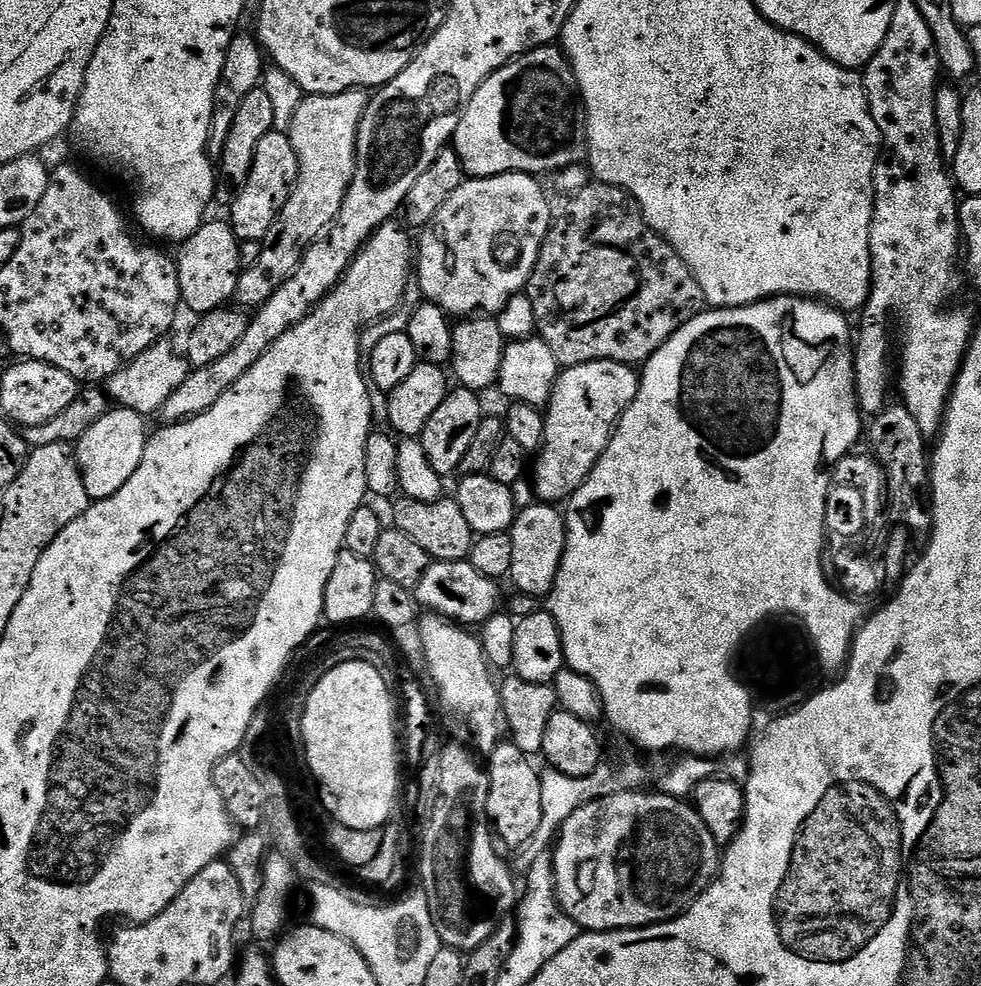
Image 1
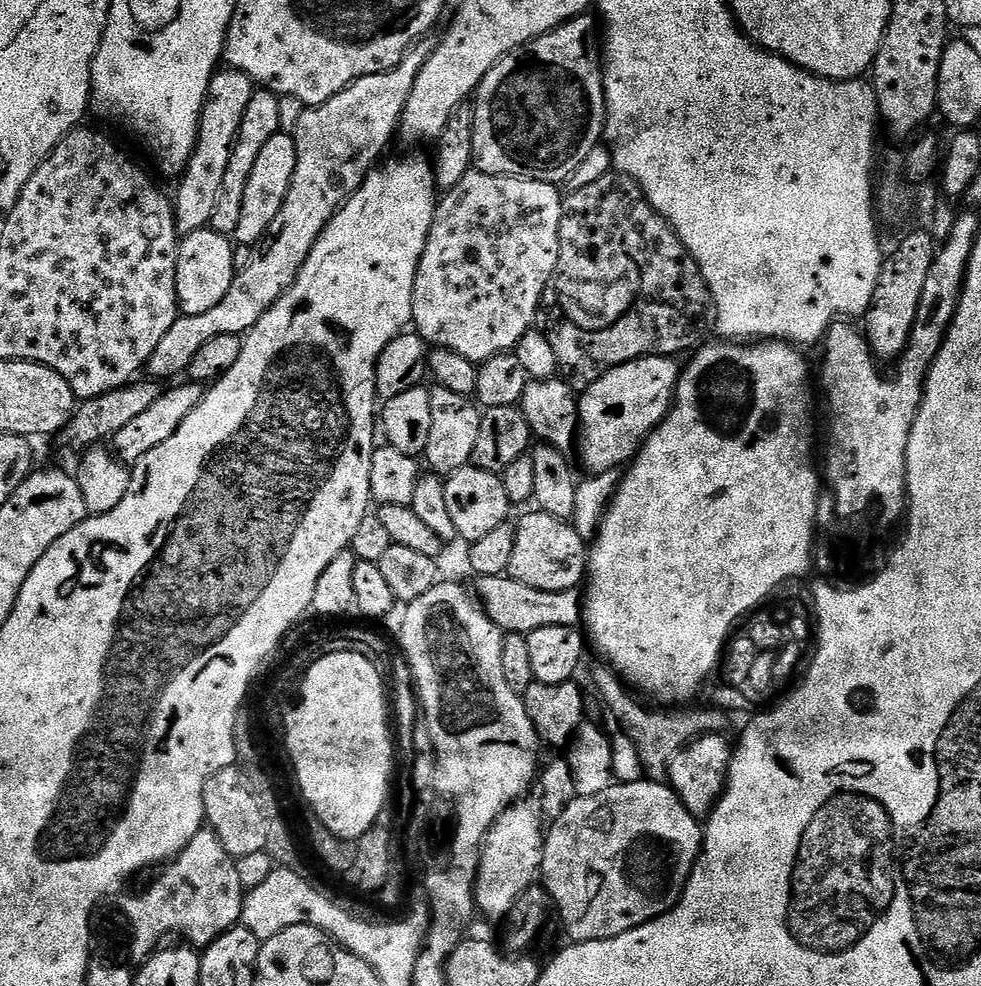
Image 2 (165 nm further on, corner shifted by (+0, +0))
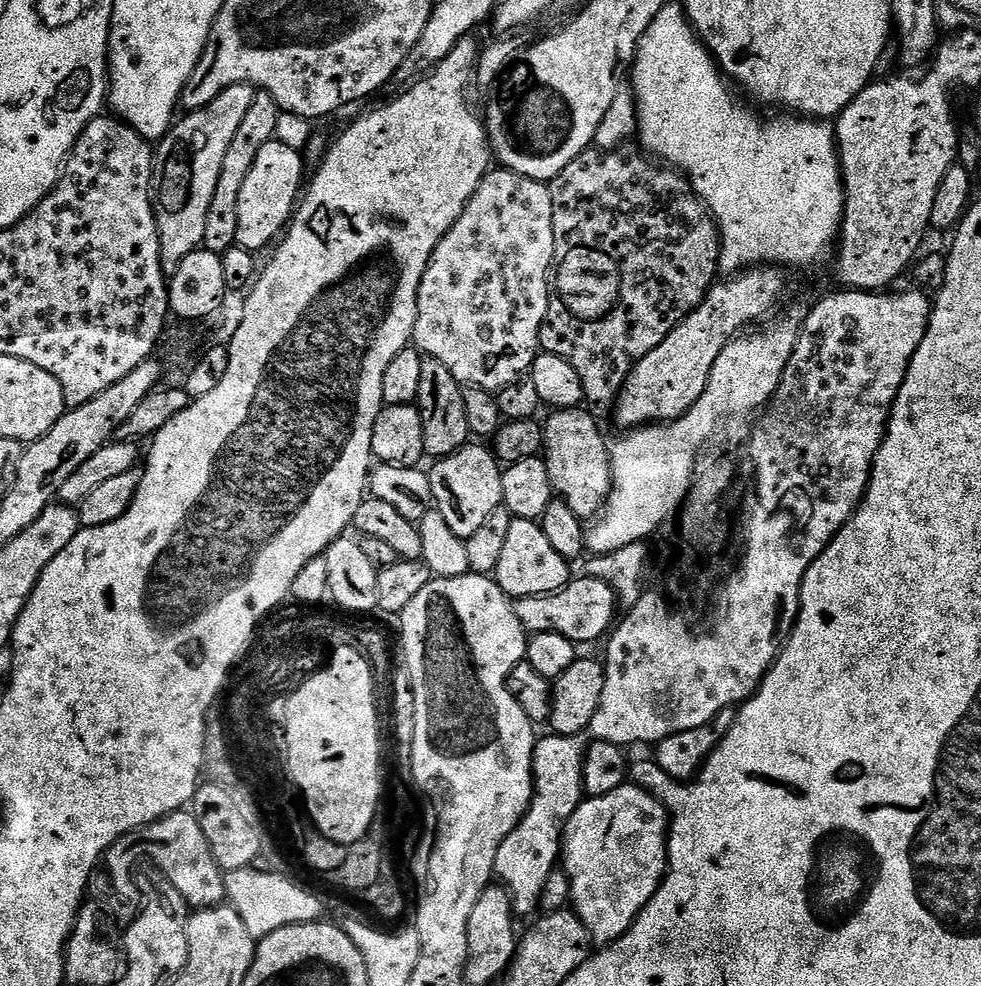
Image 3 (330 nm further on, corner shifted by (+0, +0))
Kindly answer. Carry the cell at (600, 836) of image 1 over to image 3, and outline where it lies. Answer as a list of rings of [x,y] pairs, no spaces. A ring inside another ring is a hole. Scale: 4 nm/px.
[[[625,782],[618,790],[610,790],[610,794],[593,796],[581,800],[579,806],[574,810],[574,814],[568,819],[568,826],[564,830],[562,841],[562,867],[566,875],[570,878],[570,890],[572,891],[571,907],[576,916],[586,926],[586,930],[592,935],[592,943],[596,946],[607,946],[613,944],[617,938],[624,936],[632,928],[632,924],[640,917],[640,912],[654,898],[654,894],[659,890],[660,883],[668,870],[668,830],[670,827],[670,817],[663,804],[651,796],[645,788],[641,788],[631,782]]]

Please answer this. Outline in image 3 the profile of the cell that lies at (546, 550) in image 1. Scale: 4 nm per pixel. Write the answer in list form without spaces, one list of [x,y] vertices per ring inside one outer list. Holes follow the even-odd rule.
[[[517,520],[510,522],[510,531],[506,537],[504,549],[494,573],[496,585],[513,601],[521,600],[527,596],[541,596],[557,592],[567,586],[570,573],[570,561],[562,558],[550,538],[540,528],[535,520]]]

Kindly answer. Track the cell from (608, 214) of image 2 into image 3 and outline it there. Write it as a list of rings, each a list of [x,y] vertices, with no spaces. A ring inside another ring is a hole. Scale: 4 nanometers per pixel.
[[[595,146],[590,147],[582,154],[578,154],[578,158],[574,158],[574,162],[570,162],[566,170],[562,170],[562,174],[558,174],[550,181],[554,202],[554,246],[559,257],[554,268],[554,296],[564,303],[564,308],[573,321],[564,320],[560,324],[561,330],[568,336],[552,336],[549,340],[547,337],[546,351],[574,366],[582,382],[584,404],[597,418],[603,418],[607,412],[609,415],[615,409],[616,400],[620,397],[620,387],[624,385],[624,379],[631,374],[632,367],[642,358],[646,358],[650,350],[657,348],[691,312],[696,311],[697,306],[704,301],[704,297],[718,280],[720,225],[712,217],[711,210],[704,204],[703,198],[692,189],[687,176],[671,167],[661,166],[649,153],[639,147],[636,147],[637,149],[632,147],[616,148],[613,152],[604,152]],[[575,323],[580,324],[580,336],[572,336],[576,332]]]

